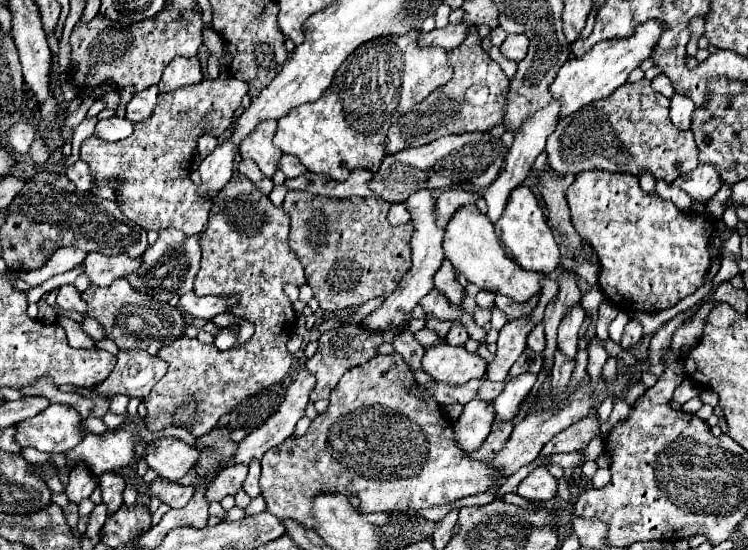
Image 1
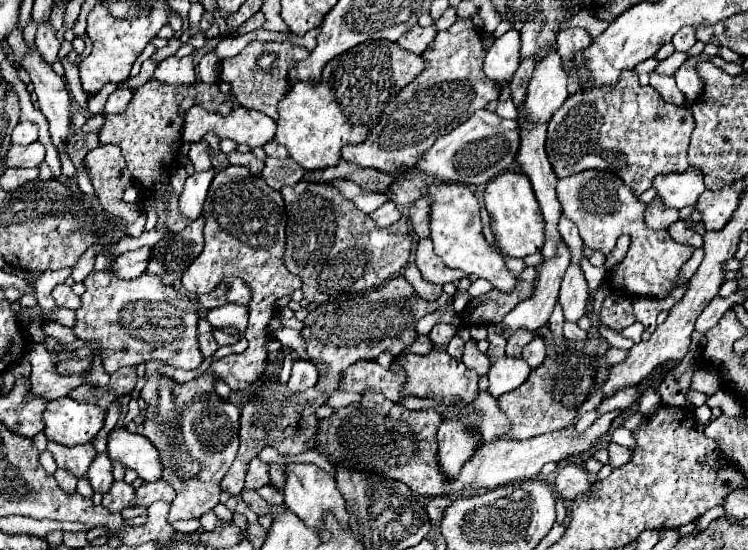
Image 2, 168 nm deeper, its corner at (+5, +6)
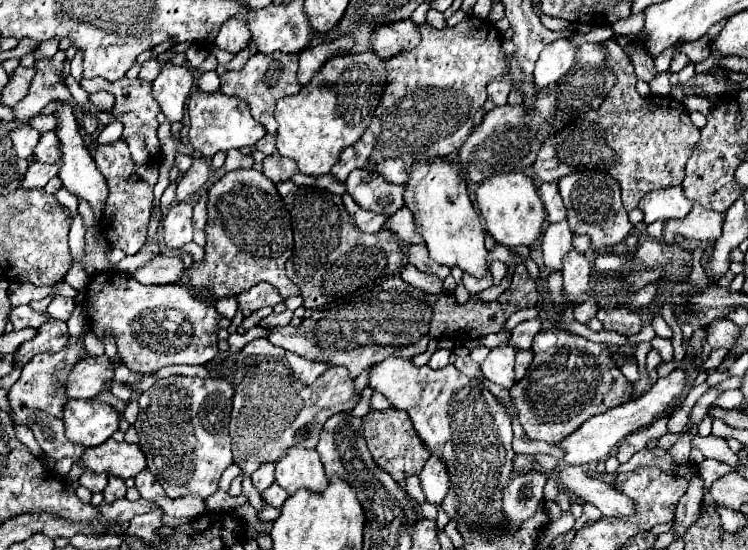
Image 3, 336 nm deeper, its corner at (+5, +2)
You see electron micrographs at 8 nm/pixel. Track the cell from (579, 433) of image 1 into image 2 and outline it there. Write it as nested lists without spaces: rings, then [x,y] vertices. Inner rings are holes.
[[[634,386],[634,388],[624,388],[622,392],[616,392],[610,400],[602,400],[602,404],[598,406],[598,412],[604,414],[604,412],[610,412],[610,410],[626,410],[626,408],[632,408],[634,402],[638,400],[640,396],[640,388]]]

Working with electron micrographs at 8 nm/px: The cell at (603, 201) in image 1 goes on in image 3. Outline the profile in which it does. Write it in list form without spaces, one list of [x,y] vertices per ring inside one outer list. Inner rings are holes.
[[[586,170],[576,172],[558,182],[564,206],[568,210],[568,224],[572,234],[578,236],[590,236],[592,248],[596,252],[608,252],[614,246],[618,246],[634,228],[634,224],[628,220],[628,212],[624,210],[620,202],[620,186],[612,176],[606,176],[598,170]]]

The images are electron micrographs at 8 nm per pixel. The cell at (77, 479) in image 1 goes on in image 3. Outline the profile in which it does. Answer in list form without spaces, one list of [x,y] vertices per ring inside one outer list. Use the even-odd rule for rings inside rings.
[[[38,412],[32,420],[30,430],[34,432],[38,444],[42,446],[44,454],[50,456],[52,460],[62,460],[62,458],[72,458],[78,462],[84,454],[84,448],[78,444],[70,444],[64,436],[64,424],[60,418],[54,418],[50,414]]]

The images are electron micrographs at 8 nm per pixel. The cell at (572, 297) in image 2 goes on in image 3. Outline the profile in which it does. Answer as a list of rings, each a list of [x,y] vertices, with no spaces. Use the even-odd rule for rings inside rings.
[[[572,250],[570,256],[566,256],[564,260],[562,274],[564,274],[564,294],[572,304],[576,304],[578,298],[590,290],[590,264],[582,254]]]

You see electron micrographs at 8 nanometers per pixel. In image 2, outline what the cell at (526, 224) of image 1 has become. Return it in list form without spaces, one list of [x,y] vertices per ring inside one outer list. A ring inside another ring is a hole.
[[[520,172],[498,174],[484,186],[484,206],[492,216],[492,232],[500,250],[512,258],[534,254],[544,244],[544,220],[528,176]]]

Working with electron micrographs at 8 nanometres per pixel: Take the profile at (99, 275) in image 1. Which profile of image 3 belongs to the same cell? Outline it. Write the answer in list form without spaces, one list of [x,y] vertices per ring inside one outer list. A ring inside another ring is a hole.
[[[156,254],[148,264],[140,266],[134,272],[134,278],[140,284],[174,284],[180,282],[182,272],[184,272],[184,264],[180,258]]]

